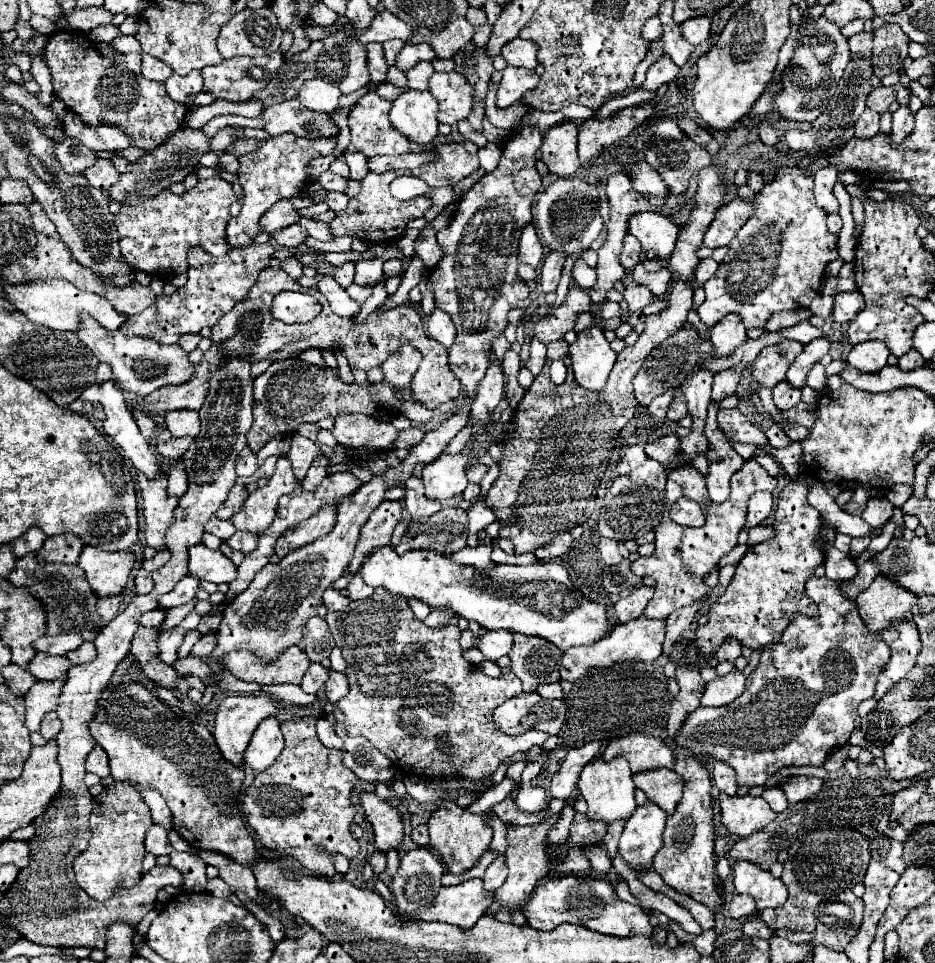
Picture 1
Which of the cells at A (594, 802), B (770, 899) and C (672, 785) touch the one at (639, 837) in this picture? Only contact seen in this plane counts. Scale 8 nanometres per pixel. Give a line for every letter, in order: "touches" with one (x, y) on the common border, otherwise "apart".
A: touches (632, 814)
B: apart
C: touches (659, 807)

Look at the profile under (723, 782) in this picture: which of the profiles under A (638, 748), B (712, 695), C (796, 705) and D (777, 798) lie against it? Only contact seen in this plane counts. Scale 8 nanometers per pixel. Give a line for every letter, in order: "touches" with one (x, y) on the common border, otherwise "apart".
A: apart
B: apart
C: touches (732, 769)
D: apart

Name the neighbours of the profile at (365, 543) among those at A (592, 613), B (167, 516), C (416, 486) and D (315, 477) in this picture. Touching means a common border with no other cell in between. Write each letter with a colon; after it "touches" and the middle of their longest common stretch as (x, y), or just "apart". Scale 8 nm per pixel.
A: touches (370, 552)
B: apart
C: touches (404, 508)
D: apart

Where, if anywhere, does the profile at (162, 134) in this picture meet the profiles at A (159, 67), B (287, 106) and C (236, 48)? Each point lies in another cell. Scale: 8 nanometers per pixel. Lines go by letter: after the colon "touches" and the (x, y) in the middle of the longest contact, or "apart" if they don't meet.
A: touches (144, 76)
B: apart
C: apart

